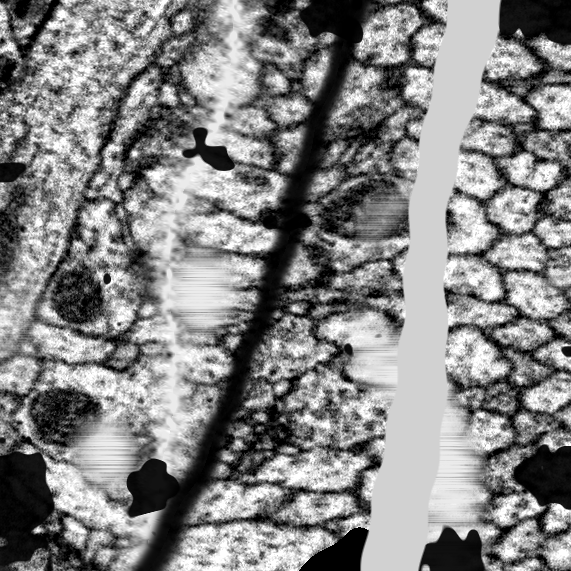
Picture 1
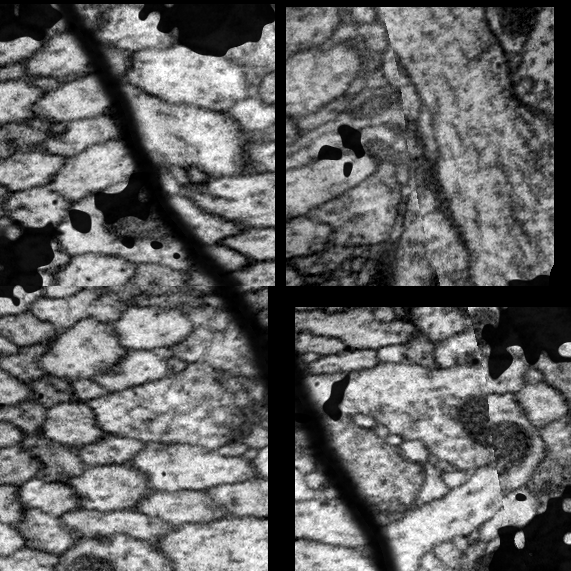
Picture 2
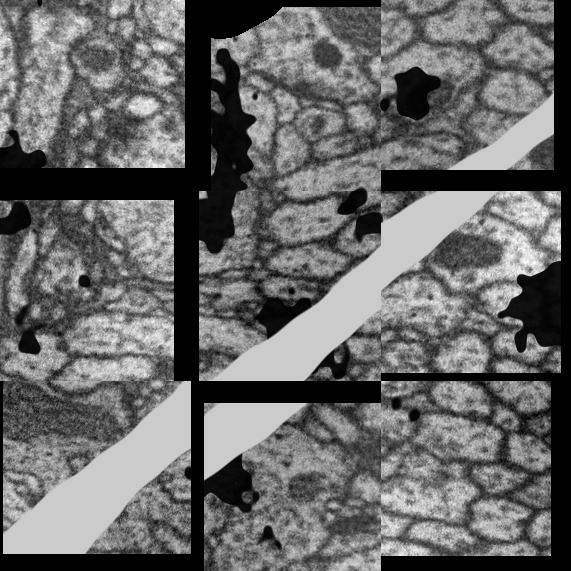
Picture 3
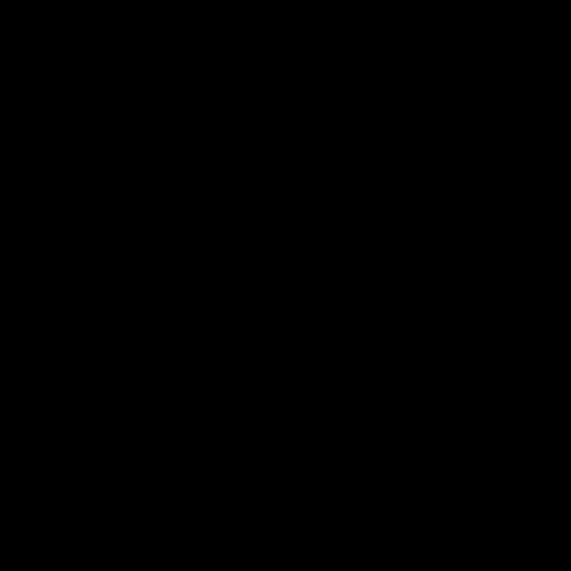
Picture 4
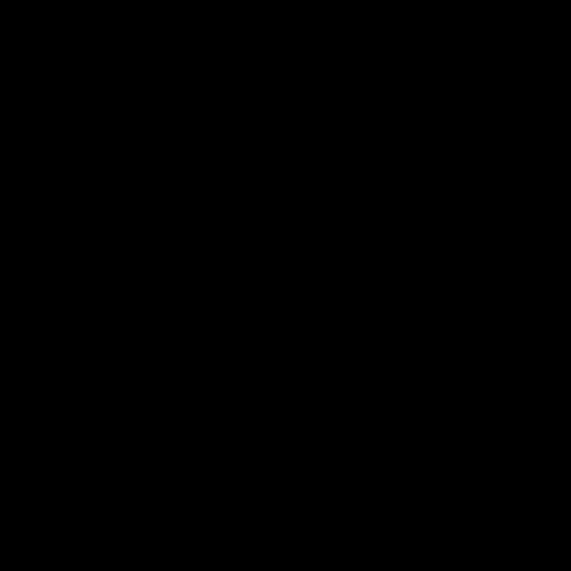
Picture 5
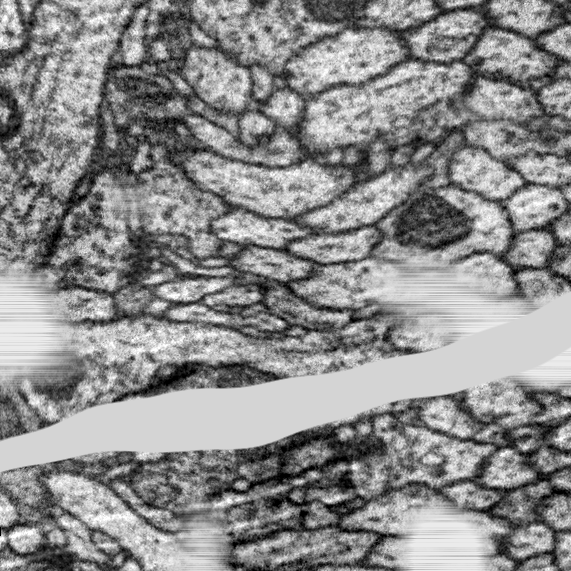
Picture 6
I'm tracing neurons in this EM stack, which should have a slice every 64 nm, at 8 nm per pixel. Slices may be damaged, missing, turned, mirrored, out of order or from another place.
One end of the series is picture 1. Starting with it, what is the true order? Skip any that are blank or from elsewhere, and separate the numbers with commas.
1, 2, 6, 3

